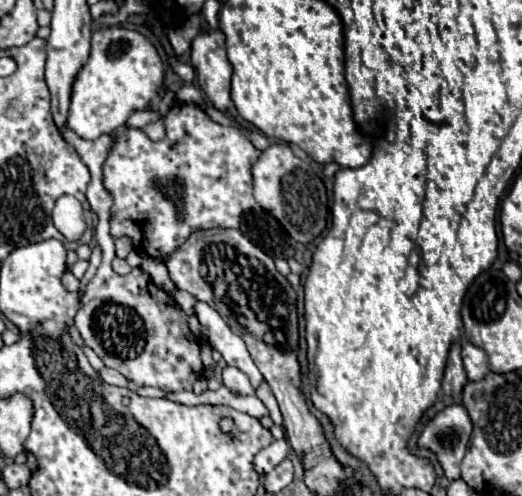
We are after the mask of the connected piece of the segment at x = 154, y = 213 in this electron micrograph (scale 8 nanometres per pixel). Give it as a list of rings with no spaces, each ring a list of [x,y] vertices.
[[[174,102],[174,106],[168,110],[166,118],[164,118],[164,126],[166,126],[166,136],[160,142],[152,142],[144,130],[138,128],[128,128],[128,126],[120,126],[118,130],[114,130],[110,136],[114,138],[114,146],[110,148],[110,154],[102,166],[102,184],[106,186],[108,194],[112,196],[112,208],[110,208],[110,234],[112,238],[130,238],[132,246],[138,254],[166,262],[166,258],[170,258],[170,254],[182,246],[194,232],[200,230],[210,230],[210,228],[240,228],[240,220],[242,214],[246,210],[250,210],[254,196],[252,196],[252,174],[250,168],[254,166],[254,162],[258,160],[260,152],[250,144],[250,140],[244,136],[244,132],[238,126],[220,126],[216,122],[212,122],[206,112],[198,106],[198,104],[186,104],[186,102]]]

